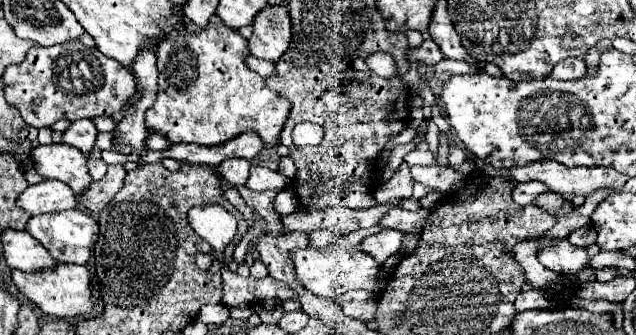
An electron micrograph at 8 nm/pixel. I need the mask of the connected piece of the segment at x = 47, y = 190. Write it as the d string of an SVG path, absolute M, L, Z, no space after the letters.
M40 181L38 185L30 185L20 193L16 205L26 213L56 213L64 209L74 209L78 205L76 195L62 181Z

